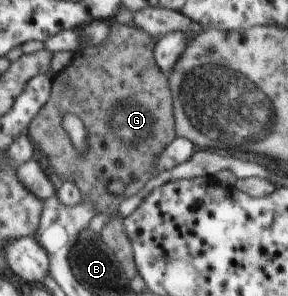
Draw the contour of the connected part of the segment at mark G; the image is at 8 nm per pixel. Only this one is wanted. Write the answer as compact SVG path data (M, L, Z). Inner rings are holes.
M112 21L109 38L103 46L76 50L72 53L72 64L52 75L49 98L30 120L26 129L32 145L38 145L38 149L54 163L56 175L63 180L71 181L79 189L84 201L93 204L95 214L107 217L99 231L102 243L114 253L128 279L137 274L137 268L133 261L132 242L123 226L124 218L117 214L116 209L125 198L142 193L142 189L150 185L150 178L159 172L154 169L157 157L176 136L168 75L158 69L157 59L154 57L158 38L152 37L133 24L118 25L118 22ZM58 111L80 111L82 115L88 115L85 117L87 121L83 121L87 133L87 150L83 154L79 154L72 145L70 121L65 121L62 127L62 121L58 121ZM112 178L120 178L125 183L125 192L118 197L107 191L108 182Z

